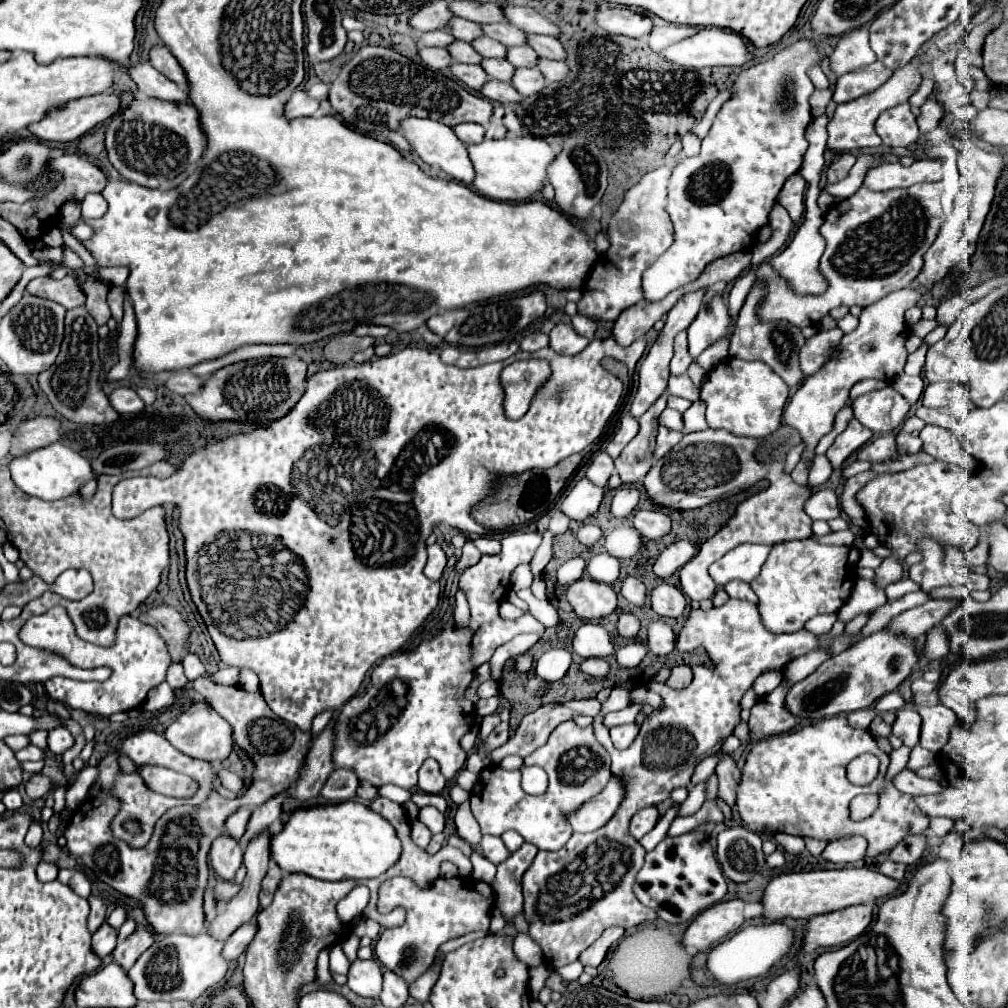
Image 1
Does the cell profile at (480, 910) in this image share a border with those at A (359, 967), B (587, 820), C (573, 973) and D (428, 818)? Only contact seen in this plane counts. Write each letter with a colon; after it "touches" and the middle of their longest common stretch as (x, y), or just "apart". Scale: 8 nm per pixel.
A: touches (379, 962)
B: apart
C: apart
D: apart

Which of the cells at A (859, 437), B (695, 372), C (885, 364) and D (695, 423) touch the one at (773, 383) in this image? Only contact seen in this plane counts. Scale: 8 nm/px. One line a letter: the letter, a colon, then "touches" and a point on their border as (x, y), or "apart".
A: apart
B: touches (703, 380)
C: touches (784, 406)
D: touches (704, 412)

